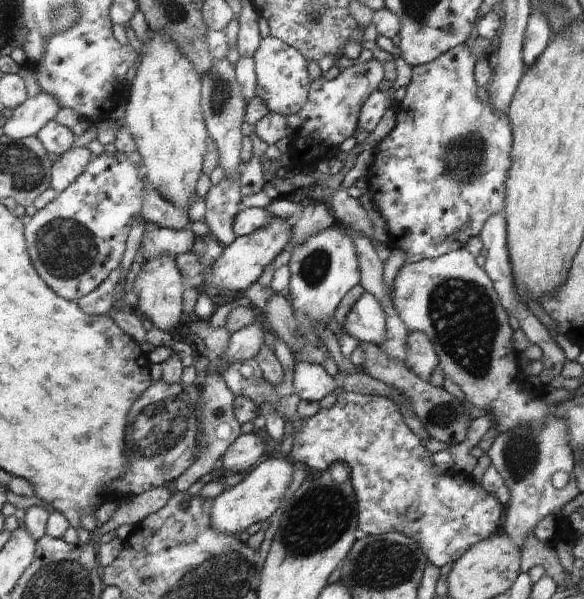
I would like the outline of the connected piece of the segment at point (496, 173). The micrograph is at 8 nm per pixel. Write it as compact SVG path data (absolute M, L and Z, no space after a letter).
M462 43L422 66L412 67L410 84L405 88L404 98L397 106L395 125L389 134L373 148L374 159L366 175L367 183L371 190L371 199L380 214L386 218L386 226L390 236L389 246L401 252L402 263L406 261L415 263L422 259L433 259L447 252L458 250L466 245L469 238L479 236L483 222L486 222L490 215L494 213L503 214L505 207L505 182L511 163L512 131L507 112L498 113L493 108L490 100L482 102L477 98L476 89L478 86L474 74L477 61L478 58L474 56L471 48L466 43Z

